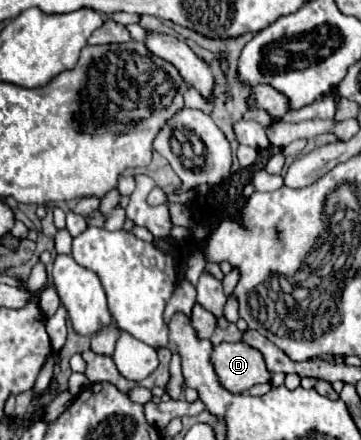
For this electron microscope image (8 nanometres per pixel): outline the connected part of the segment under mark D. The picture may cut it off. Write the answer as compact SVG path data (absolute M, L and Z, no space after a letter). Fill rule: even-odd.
M243 341L219 343L213 347L211 359L221 385L231 393L243 393L271 379L263 353Z

